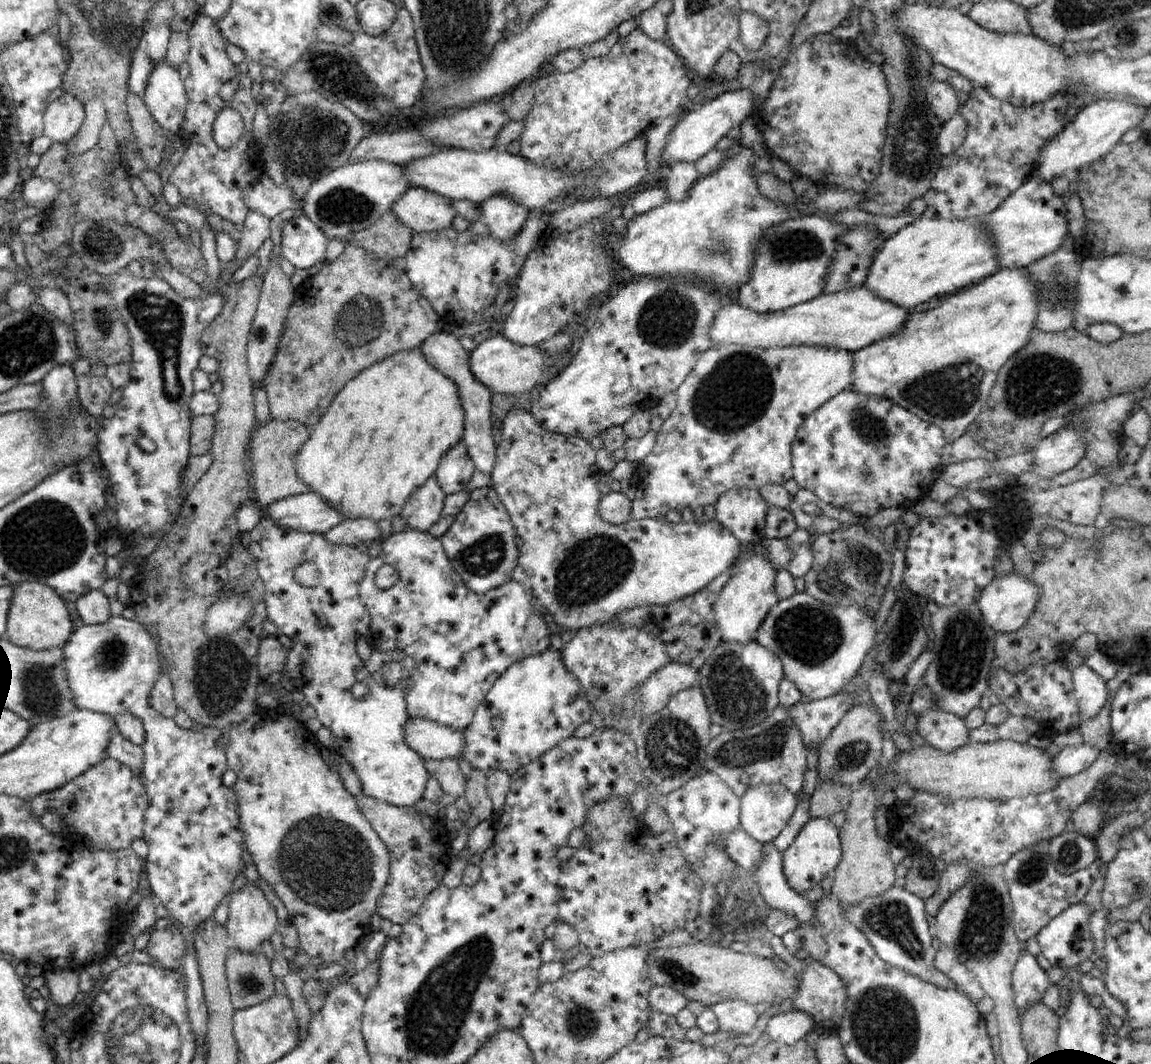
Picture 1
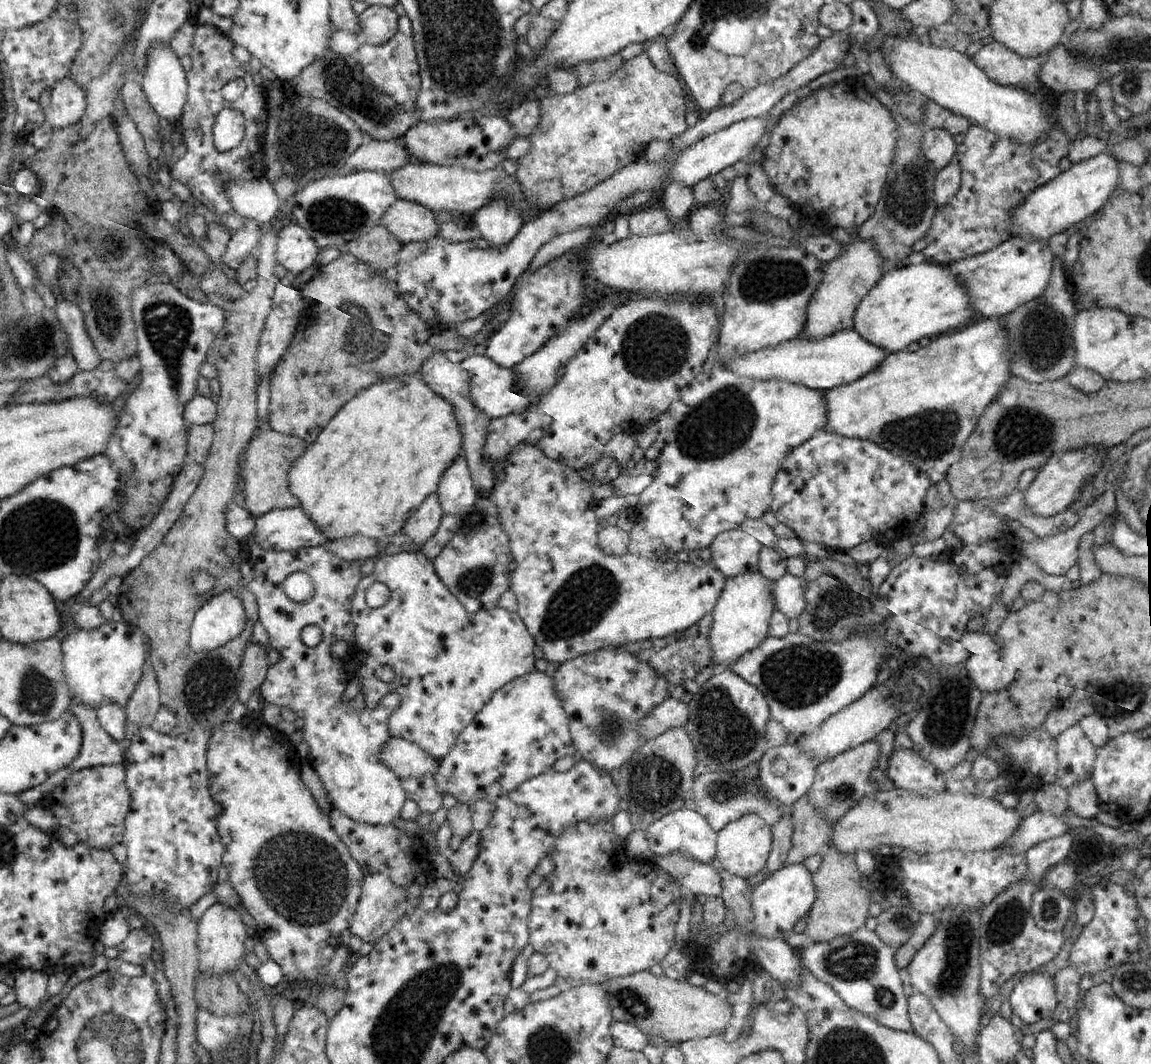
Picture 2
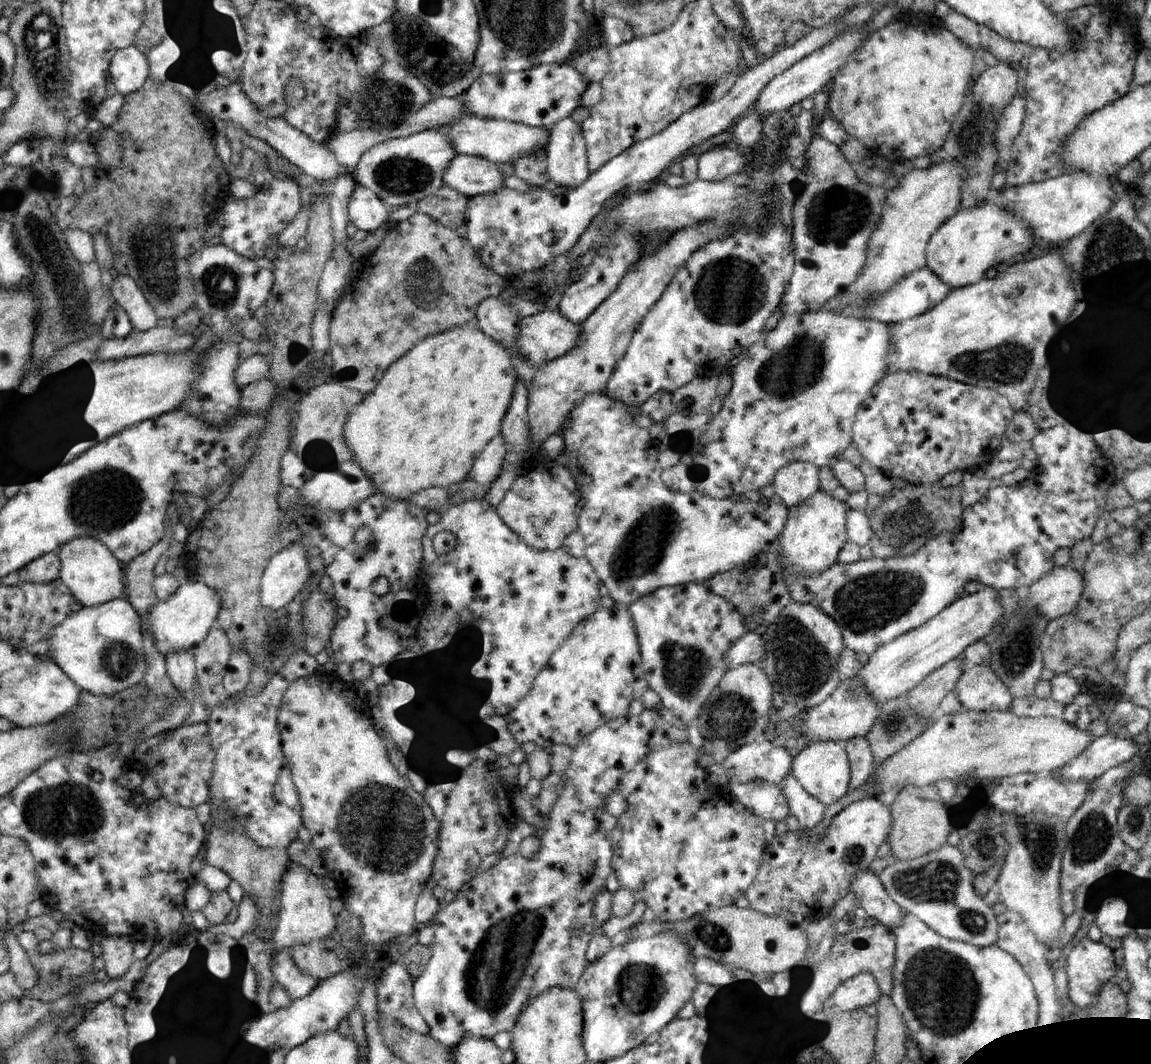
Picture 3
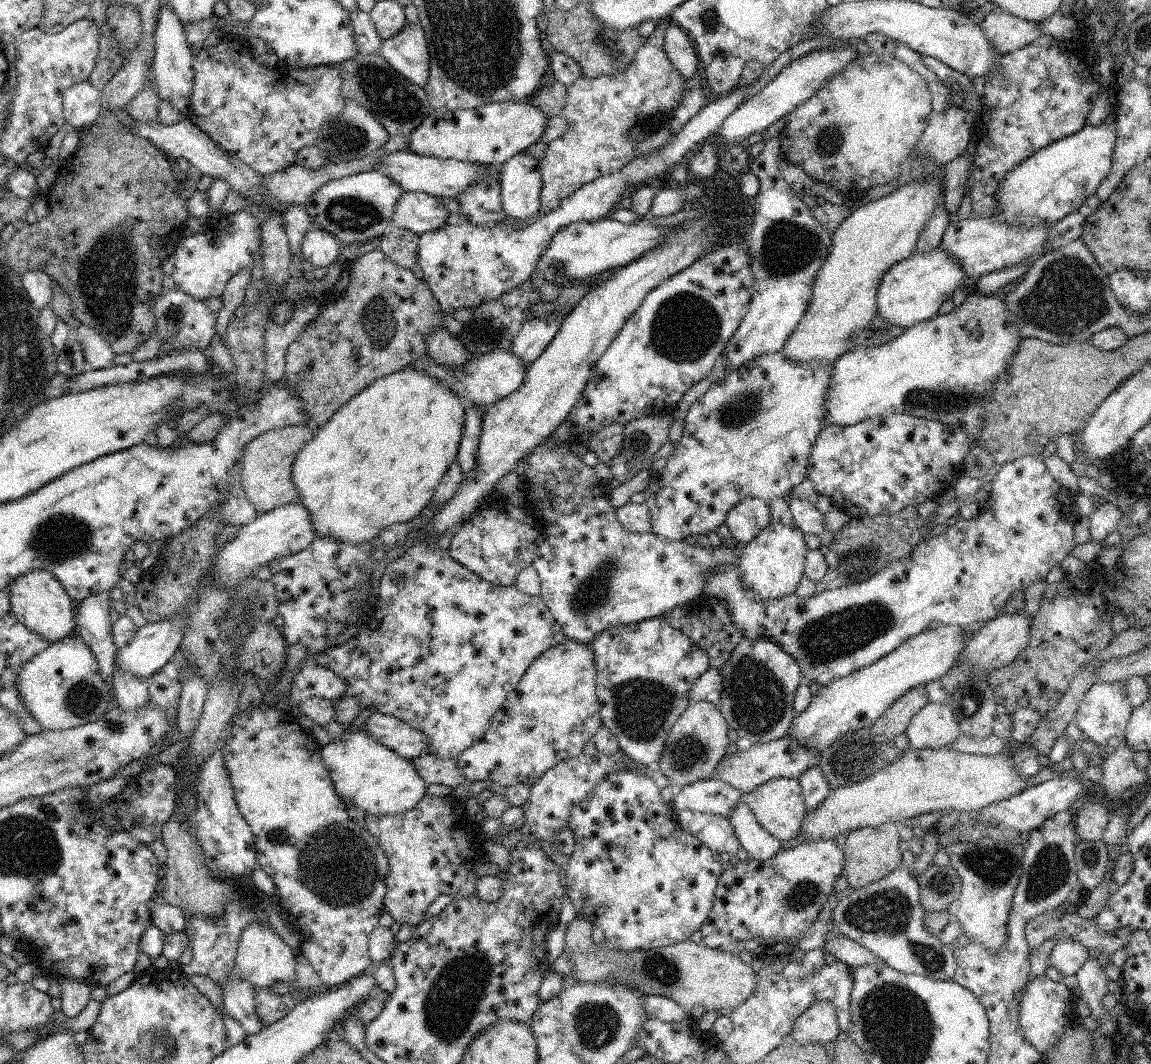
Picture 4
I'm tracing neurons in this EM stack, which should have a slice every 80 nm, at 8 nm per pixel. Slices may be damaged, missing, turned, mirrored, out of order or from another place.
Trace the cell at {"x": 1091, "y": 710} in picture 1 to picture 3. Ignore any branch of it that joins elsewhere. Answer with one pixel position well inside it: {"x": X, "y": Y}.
{"x": 1149, "y": 674}

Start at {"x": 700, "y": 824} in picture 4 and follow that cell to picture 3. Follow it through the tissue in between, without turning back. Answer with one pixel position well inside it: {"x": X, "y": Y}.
{"x": 765, "y": 799}

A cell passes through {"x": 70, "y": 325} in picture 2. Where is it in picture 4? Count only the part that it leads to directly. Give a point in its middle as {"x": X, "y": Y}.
{"x": 100, "y": 356}

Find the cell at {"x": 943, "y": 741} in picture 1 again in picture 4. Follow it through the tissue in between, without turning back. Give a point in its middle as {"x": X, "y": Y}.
{"x": 934, "y": 728}

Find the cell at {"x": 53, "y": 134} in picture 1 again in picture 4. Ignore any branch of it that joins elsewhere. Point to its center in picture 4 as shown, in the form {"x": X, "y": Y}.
{"x": 84, "y": 102}

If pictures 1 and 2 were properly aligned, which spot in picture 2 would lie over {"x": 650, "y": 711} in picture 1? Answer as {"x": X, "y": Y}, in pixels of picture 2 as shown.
{"x": 632, "y": 744}

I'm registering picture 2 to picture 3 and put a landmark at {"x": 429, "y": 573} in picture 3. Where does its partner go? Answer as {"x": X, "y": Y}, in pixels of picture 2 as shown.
{"x": 361, "y": 625}

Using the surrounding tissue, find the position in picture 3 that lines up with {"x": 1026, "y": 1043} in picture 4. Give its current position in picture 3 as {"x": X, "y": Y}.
{"x": 1071, "y": 1007}

